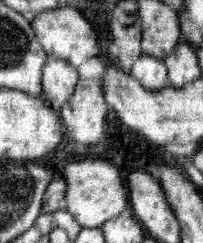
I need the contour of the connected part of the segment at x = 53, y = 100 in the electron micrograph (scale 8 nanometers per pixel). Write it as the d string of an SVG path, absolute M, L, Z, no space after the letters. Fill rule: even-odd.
M47 57L42 65L42 96L53 110L59 111L69 101L78 79L77 68L70 62Z

